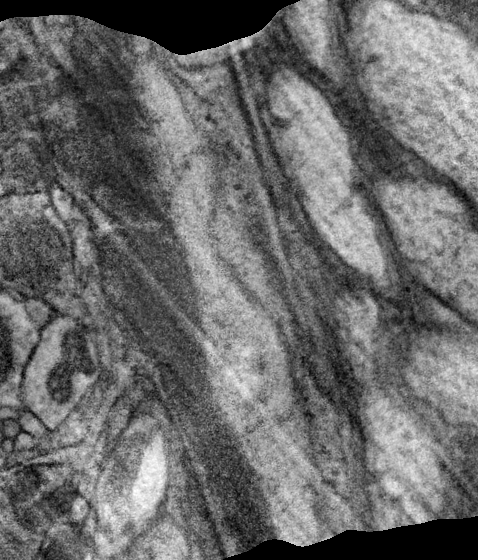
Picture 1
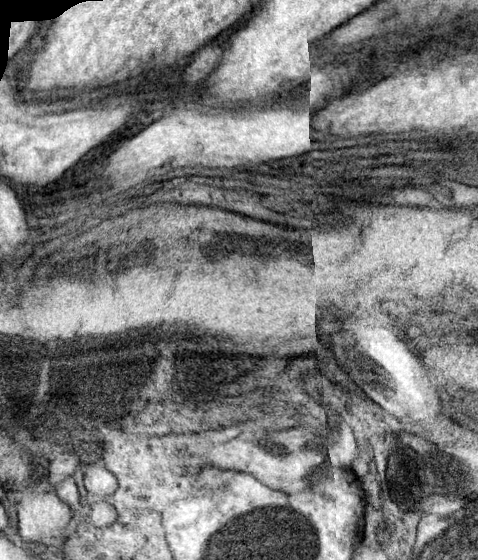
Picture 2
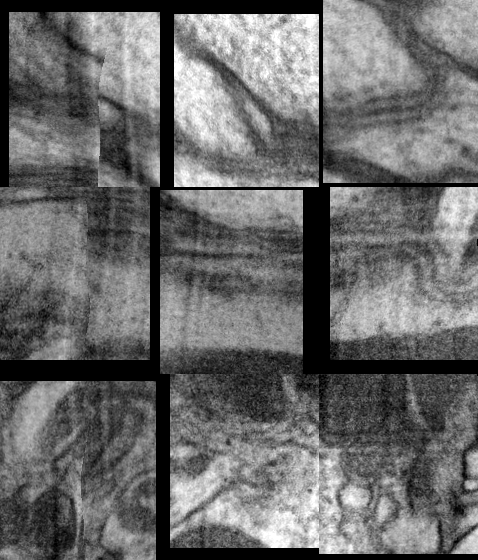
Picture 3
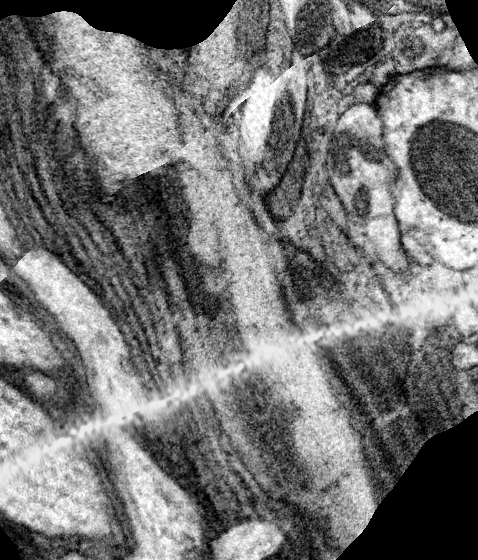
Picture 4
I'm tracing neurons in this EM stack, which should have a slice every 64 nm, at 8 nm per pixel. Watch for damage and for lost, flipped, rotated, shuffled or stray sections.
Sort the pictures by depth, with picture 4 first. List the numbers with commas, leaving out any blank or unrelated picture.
4, 2, 3, 1

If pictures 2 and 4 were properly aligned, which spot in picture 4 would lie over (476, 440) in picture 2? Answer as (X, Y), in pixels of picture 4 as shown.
(275, 3)

